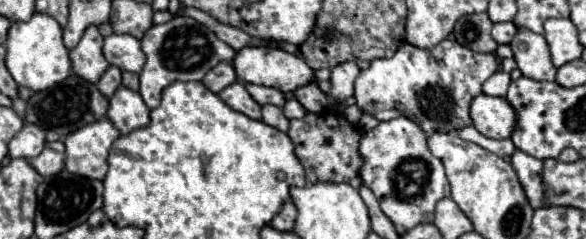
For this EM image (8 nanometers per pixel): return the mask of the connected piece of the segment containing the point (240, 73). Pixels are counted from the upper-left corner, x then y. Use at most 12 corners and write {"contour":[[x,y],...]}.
{"contour":[[242,48],[232,66],[238,80],[284,94],[330,82],[302,58],[278,48]]}

